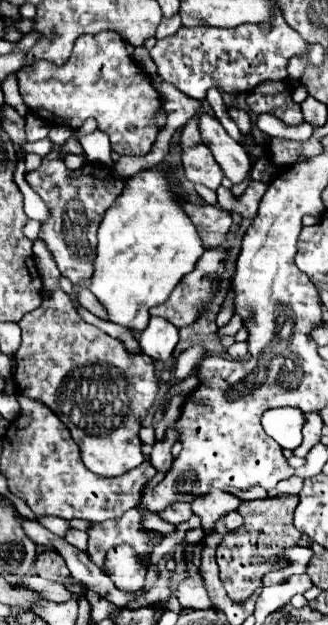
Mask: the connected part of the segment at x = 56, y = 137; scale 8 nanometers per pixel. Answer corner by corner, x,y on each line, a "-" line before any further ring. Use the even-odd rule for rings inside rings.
53,125
50,127
48,137
56,145
64,145
66,139
72,135
72,129
64,125

